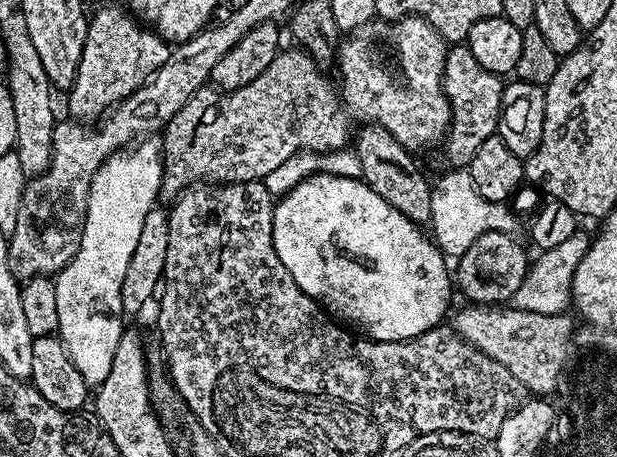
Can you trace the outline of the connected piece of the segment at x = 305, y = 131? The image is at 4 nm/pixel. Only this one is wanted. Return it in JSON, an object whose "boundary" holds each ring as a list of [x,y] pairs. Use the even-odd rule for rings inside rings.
{"boundary":[[[404,16],[401,20],[391,21],[374,18],[340,45],[339,68],[341,64],[341,72],[345,75],[346,109],[341,105],[336,90],[329,85],[325,77],[328,75],[318,68],[309,53],[300,47],[292,47],[278,52],[271,66],[267,66],[255,82],[234,92],[222,92],[206,86],[189,99],[187,106],[183,106],[175,118],[169,120],[163,129],[164,176],[161,191],[166,197],[176,197],[198,182],[242,184],[252,180],[264,181],[265,176],[283,166],[287,158],[306,150],[313,154],[337,152],[351,140],[349,112],[355,119],[361,120],[357,122],[377,124],[387,130],[414,154],[420,153],[420,148],[440,145],[446,139],[453,118],[453,109],[449,106],[441,81],[447,44],[421,16]]]}

